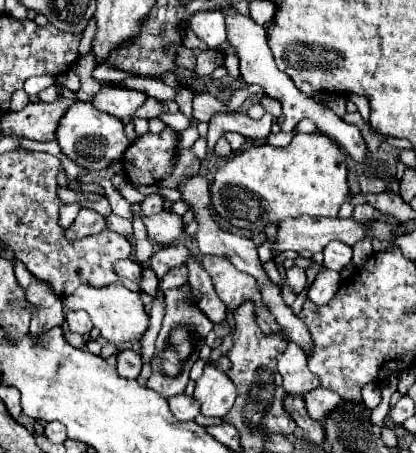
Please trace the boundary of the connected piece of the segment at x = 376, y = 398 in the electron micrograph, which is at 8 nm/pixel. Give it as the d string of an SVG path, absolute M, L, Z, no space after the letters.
M367 384L362 388L362 400L369 409L376 408L381 400L381 391L376 384Z

